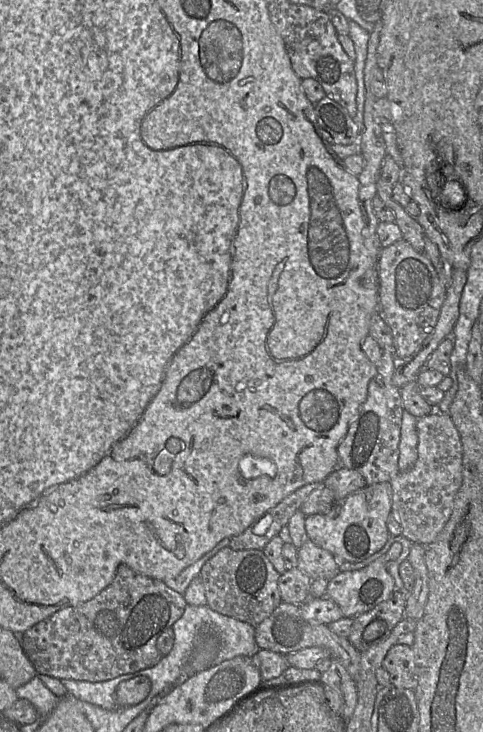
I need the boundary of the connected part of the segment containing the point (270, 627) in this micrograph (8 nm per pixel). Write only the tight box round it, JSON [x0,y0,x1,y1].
[255,602,361,678]

